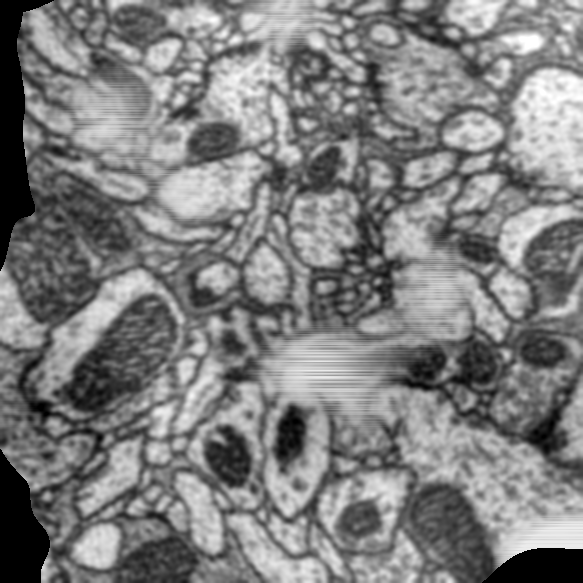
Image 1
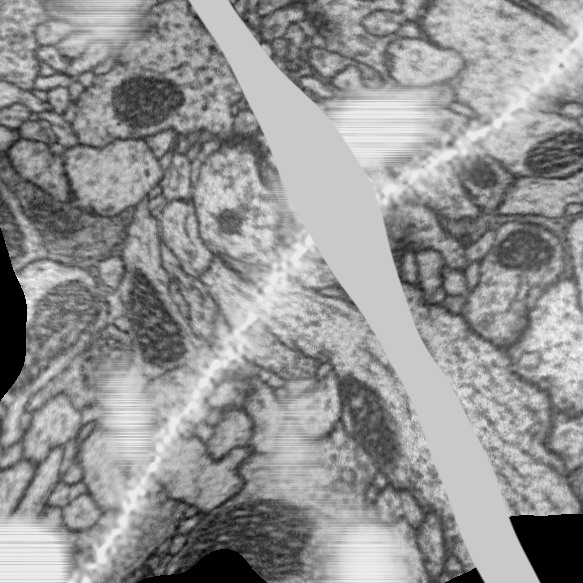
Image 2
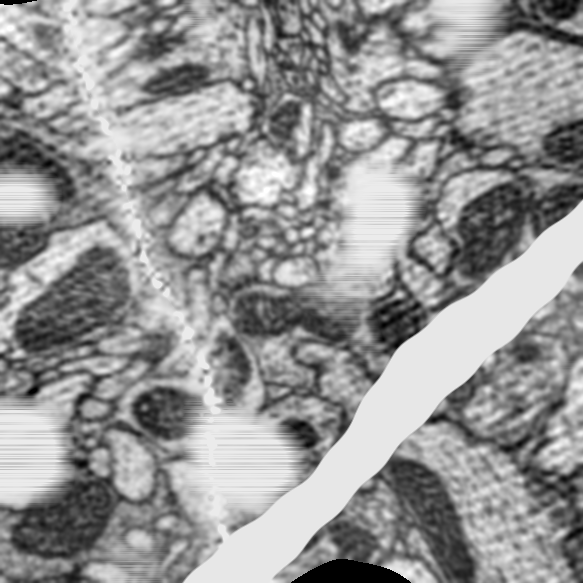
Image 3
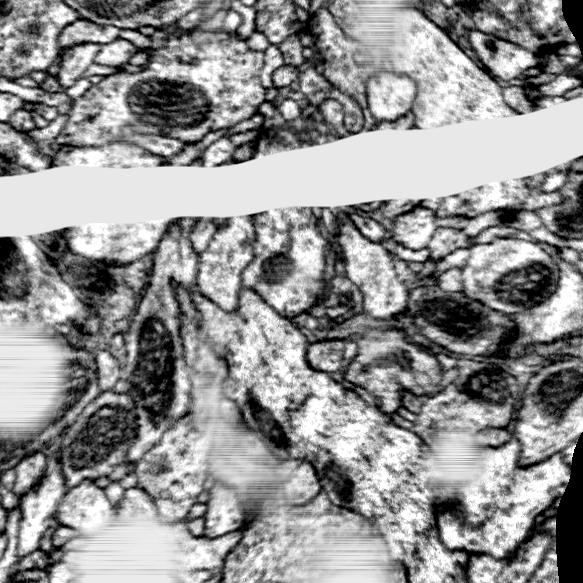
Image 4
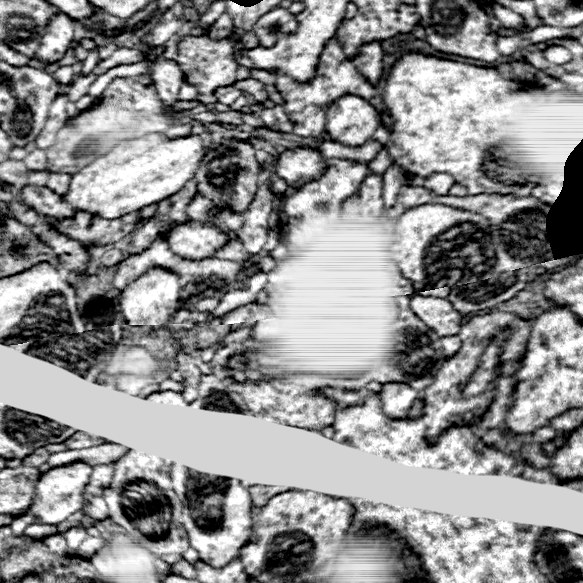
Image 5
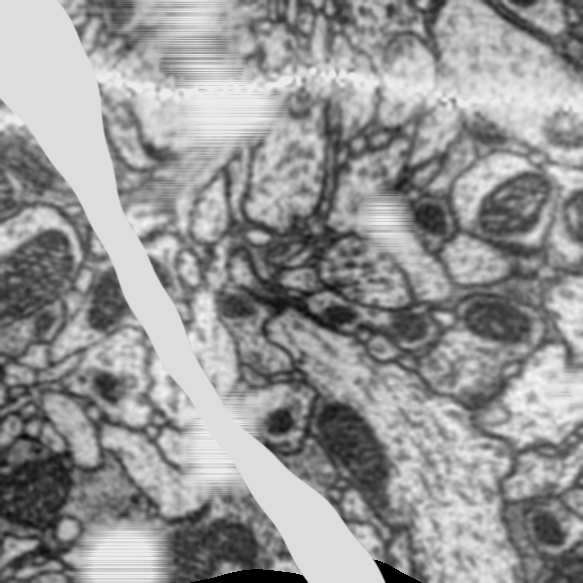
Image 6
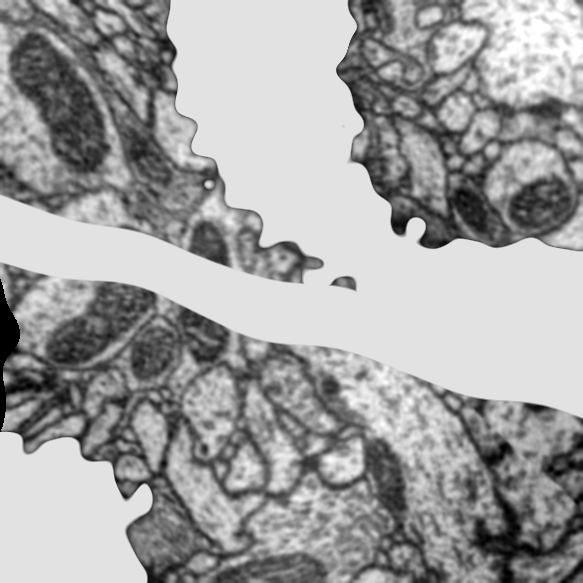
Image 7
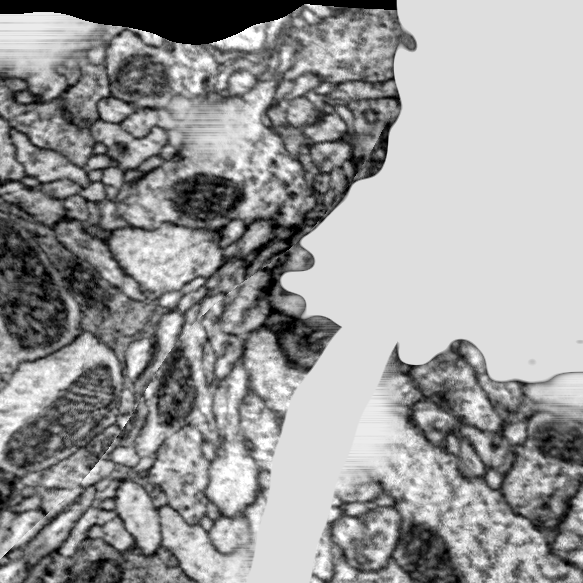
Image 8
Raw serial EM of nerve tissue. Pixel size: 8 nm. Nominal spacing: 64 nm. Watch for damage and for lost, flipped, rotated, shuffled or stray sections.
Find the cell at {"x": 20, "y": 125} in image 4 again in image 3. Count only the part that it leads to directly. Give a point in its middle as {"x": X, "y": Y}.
{"x": 63, "y": 125}

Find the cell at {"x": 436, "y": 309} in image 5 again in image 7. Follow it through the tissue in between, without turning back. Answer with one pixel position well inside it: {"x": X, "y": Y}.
{"x": 425, "y": 158}

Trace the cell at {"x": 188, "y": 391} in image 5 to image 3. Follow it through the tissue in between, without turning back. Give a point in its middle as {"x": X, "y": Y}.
{"x": 201, "y": 300}

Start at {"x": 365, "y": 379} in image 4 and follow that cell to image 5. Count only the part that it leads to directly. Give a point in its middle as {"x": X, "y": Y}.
{"x": 395, "y": 399}

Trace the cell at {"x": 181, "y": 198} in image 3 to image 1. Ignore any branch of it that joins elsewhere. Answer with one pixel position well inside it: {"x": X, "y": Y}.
{"x": 222, "y": 276}

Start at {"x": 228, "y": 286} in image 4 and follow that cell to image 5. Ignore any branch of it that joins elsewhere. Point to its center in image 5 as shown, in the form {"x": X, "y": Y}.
{"x": 149, "y": 304}

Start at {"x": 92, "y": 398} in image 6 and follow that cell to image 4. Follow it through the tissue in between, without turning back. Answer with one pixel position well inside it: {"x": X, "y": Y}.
{"x": 177, "y": 468}

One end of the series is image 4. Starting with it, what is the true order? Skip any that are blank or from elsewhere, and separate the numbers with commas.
4, 7, 2, 8, 6, 1, 3, 5

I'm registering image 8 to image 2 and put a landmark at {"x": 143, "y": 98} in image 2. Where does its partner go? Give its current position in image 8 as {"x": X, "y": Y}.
{"x": 206, "y": 192}

